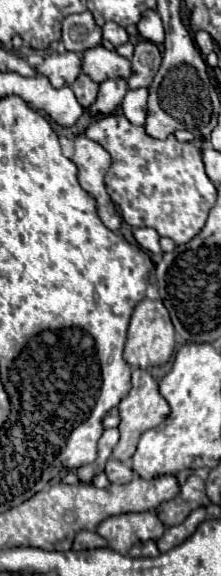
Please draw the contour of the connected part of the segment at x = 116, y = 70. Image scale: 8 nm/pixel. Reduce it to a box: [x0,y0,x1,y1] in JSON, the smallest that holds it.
[83,47,131,83]

